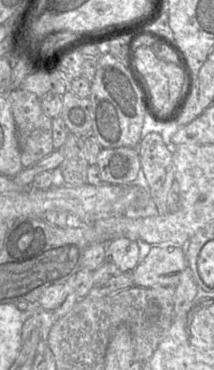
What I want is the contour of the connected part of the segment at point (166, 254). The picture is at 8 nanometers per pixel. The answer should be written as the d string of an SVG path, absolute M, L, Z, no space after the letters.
M153 246L145 259L132 271L133 283L134 286L147 288L176 287L187 267L181 247Z

